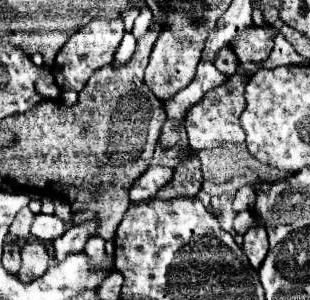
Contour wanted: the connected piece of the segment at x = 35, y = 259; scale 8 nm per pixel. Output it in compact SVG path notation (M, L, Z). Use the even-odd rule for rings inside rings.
M27 242L25 248L21 248L23 266L19 270L19 280L29 284L37 276L43 276L49 268L49 256L45 252L45 246L41 242Z

